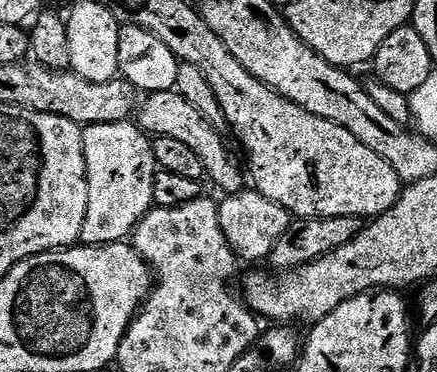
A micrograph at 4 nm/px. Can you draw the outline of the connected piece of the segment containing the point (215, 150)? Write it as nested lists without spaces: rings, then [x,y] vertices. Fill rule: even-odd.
[[[172,89],[170,91],[152,91],[144,99],[147,100],[144,103],[142,100],[137,107],[139,130],[147,132],[151,137],[160,135],[173,137],[176,141],[182,141],[188,149],[193,149],[193,153],[197,153],[197,157],[201,157],[201,165],[206,178],[212,179],[223,190],[224,196],[238,195],[240,191],[244,190],[245,171],[240,160],[238,163],[231,156],[230,151],[215,132],[216,126],[208,122],[201,113],[197,113],[197,109],[193,109],[193,105],[189,105],[189,101],[185,101],[185,97],[181,97],[178,91]]]

